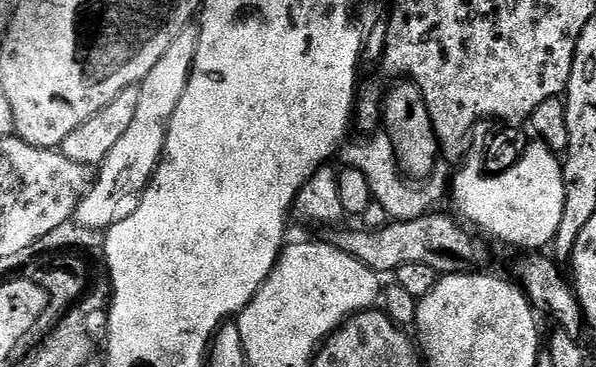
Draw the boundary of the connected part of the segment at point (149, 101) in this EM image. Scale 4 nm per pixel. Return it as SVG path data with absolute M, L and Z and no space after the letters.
M187 28L180 32L172 48L168 48L168 52L160 56L156 68L152 68L152 72L148 72L146 79L140 83L140 101L136 108L136 117L132 119L128 132L124 132L124 140L120 140L116 148L108 152L93 179L90 191L82 197L76 215L79 226L105 232L134 211L138 199L153 180L158 171L158 164L165 155L170 121L184 96L186 85L190 83L197 51L198 30Z

